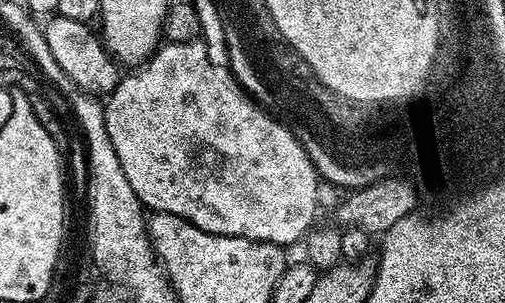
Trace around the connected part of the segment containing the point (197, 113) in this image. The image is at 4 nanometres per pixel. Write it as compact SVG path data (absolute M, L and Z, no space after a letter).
M205 41L166 42L154 50L152 56L146 58L137 68L131 69L130 75L119 77L118 87L105 99L106 127L108 140L112 140L112 148L116 148L116 156L120 156L120 168L124 168L124 176L128 176L128 184L132 184L132 192L136 192L139 202L147 211L159 214L175 214L196 228L204 228L204 232L212 232L220 236L240 236L257 242L271 242L283 248L290 248L293 242L301 243L307 230L315 225L317 214L320 214L316 200L316 188L320 177L305 148L289 127L285 126L271 113L263 109L243 89L241 83L225 65L217 66L210 59L210 50Z

